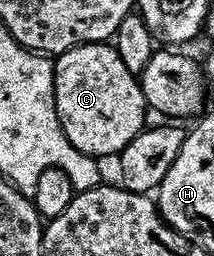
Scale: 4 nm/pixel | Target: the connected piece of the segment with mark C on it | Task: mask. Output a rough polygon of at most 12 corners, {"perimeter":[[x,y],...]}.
{"perimeter":[[109,43],[53,61],[55,107],[88,157],[146,128],[140,80]]}

